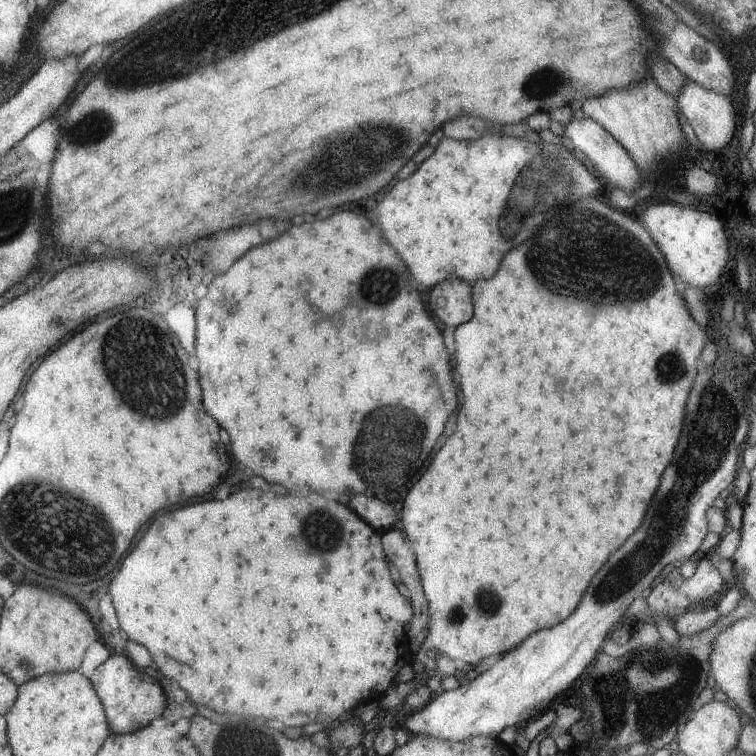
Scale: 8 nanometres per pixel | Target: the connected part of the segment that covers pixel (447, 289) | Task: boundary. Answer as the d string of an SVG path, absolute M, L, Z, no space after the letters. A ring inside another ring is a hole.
M452 278L446 282L438 282L430 290L428 304L438 320L444 324L458 326L468 322L474 314L472 285L461 278Z

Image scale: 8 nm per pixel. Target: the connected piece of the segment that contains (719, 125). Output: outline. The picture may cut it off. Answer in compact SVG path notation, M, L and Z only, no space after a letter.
M688 79L685 82L685 87L680 89L676 100L679 110L689 120L696 136L704 146L704 150L716 151L724 148L733 138L736 116L733 112L730 96L705 89L696 81Z

